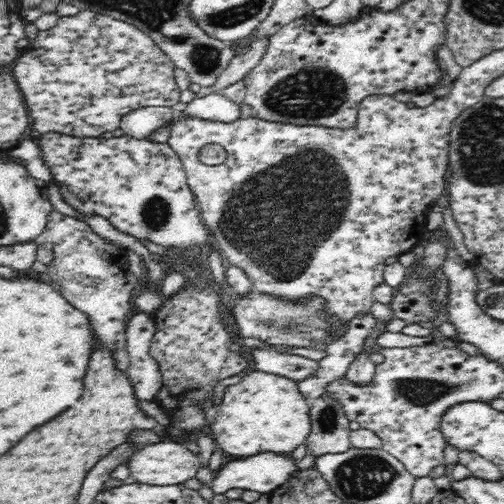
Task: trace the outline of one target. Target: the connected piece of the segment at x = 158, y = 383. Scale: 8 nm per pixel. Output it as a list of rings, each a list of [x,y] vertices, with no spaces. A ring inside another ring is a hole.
[[[140,312],[126,324],[126,348],[130,357],[126,374],[138,401],[157,401],[155,396],[163,385],[160,366],[149,353],[154,333],[155,323]]]

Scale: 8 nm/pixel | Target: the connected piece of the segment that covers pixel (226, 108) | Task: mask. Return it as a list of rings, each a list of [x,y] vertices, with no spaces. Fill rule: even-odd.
[[[222,92],[195,97],[181,114],[184,117],[198,117],[216,122],[234,122],[240,119],[240,105]]]

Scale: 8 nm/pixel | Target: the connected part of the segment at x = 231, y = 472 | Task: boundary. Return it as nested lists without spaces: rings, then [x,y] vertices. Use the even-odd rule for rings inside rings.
[[[260,452],[256,456],[234,459],[219,469],[209,487],[214,494],[235,488],[269,494],[297,471],[295,460],[289,455]]]

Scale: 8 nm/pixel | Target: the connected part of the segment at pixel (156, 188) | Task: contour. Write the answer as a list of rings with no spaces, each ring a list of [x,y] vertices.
[[[48,132],[40,136],[38,145],[62,198],[76,210],[84,214],[102,215],[120,232],[130,234],[139,242],[148,240],[161,247],[190,247],[196,253],[203,243],[211,239],[194,193],[187,183],[180,157],[167,142],[152,142],[147,138],[138,140],[126,134],[105,139]]]

